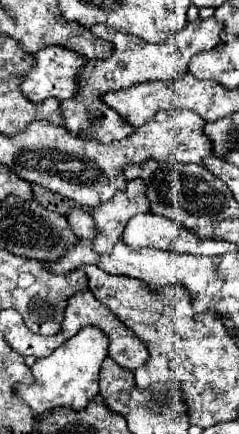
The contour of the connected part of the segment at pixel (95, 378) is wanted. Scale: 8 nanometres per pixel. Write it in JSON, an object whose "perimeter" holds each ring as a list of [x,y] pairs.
{"perimeter":[[[99,327],[81,329],[51,355],[35,361],[31,373],[37,381],[33,385],[17,385],[17,395],[27,401],[35,417],[61,405],[71,409],[83,409],[99,393],[99,367],[107,357],[107,349],[109,339],[105,337],[105,333],[101,333]]]}

